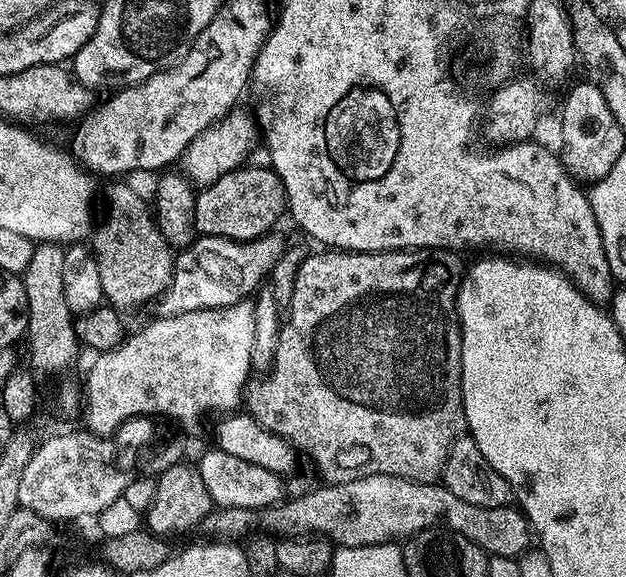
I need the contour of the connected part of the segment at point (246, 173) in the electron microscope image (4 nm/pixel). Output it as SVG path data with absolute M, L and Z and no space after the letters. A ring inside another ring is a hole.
M243 165L235 171L224 173L216 181L212 181L206 187L197 192L194 201L194 230L199 236L215 235L225 239L235 239L241 243L248 243L251 239L258 239L261 235L267 234L278 223L281 215L287 214L286 190L280 181L280 177L269 166L250 167Z

